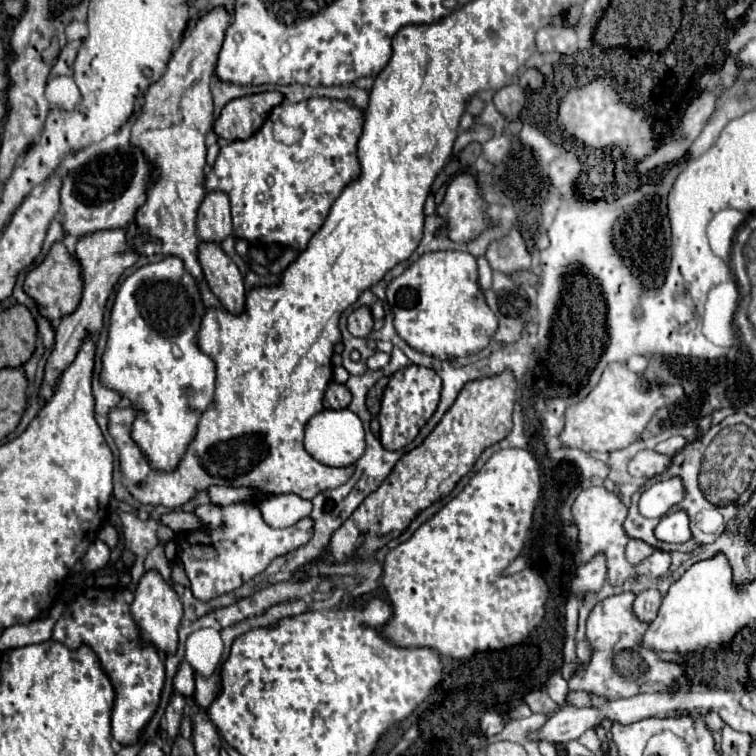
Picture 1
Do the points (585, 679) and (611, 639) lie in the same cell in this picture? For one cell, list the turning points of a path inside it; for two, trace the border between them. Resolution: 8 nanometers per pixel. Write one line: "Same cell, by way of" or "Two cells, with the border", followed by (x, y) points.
Same cell, by way of (601, 656)

